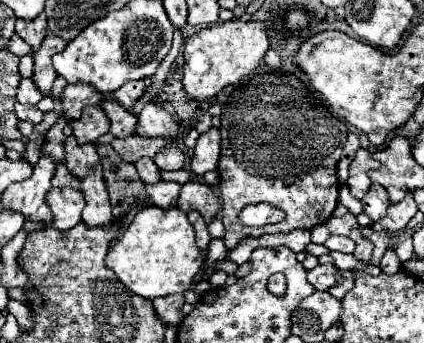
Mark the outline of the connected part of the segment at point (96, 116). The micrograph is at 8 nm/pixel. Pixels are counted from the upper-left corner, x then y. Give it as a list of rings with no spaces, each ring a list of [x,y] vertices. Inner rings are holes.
[[[98,105],[84,109],[80,121],[72,121],[70,125],[72,125],[74,137],[78,139],[80,145],[84,145],[84,143],[96,143],[96,139],[100,135],[110,131],[108,129],[108,119],[106,119],[104,111]]]

